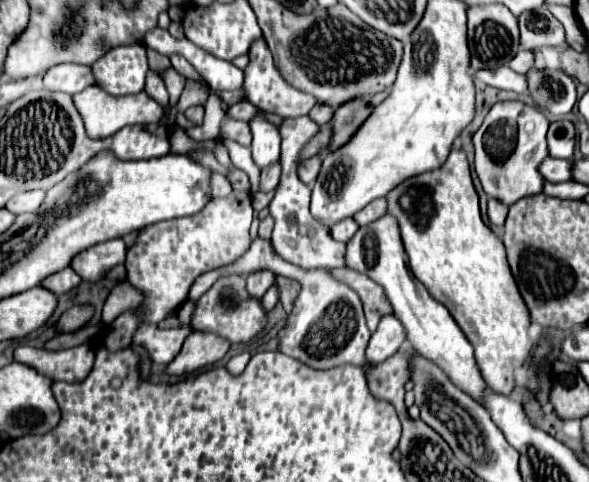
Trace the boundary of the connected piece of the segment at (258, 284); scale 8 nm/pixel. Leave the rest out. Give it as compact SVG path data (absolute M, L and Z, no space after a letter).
M258 270L258 272L252 272L246 280L246 290L252 298L262 298L264 292L274 284L274 272L270 270Z

